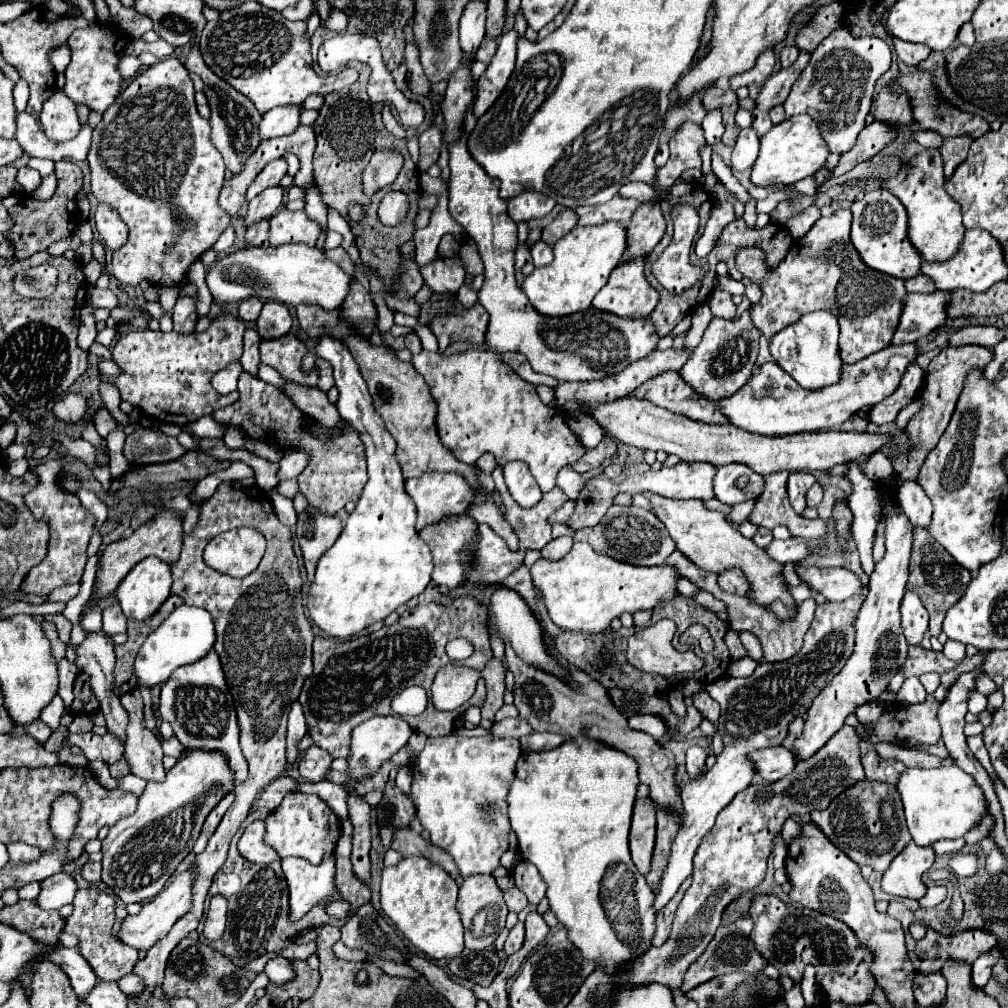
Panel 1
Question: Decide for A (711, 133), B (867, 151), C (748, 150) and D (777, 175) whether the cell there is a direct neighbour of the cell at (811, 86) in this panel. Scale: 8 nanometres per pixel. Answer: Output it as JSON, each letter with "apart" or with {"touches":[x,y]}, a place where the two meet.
{"A":"apart","B":{"touches":[855,141]},"C":"apart","D":{"touches":[816,126]}}

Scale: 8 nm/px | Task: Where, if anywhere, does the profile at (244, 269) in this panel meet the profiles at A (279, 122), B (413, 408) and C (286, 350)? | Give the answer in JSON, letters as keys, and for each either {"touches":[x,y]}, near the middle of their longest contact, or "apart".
{"A":"apart","B":{"touches":[318,306]},"C":"apart"}

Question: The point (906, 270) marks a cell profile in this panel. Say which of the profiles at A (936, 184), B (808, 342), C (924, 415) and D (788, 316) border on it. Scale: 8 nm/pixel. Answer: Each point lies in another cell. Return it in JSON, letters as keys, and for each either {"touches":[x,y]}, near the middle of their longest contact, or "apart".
{"A":{"touches":[907,219]},"B":"apart","C":"apart","D":{"touches":[860,255]}}

